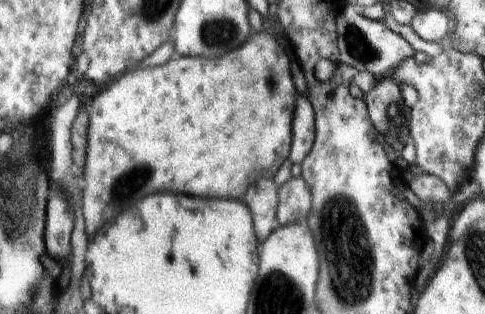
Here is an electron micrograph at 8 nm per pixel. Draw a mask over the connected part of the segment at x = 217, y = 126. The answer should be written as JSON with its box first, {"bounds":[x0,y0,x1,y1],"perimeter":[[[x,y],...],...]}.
{"bounds":[83,30,296,238],"perimeter":[[[252,30],[252,36],[248,42],[238,48],[236,52],[230,52],[222,58],[188,58],[188,55],[176,55],[178,60],[170,60],[164,66],[154,66],[154,68],[133,69],[124,76],[124,80],[116,80],[116,84],[110,84],[106,90],[102,90],[94,102],[92,102],[92,112],[89,115],[88,146],[86,148],[86,164],[84,164],[84,184],[83,206],[84,218],[86,218],[86,230],[88,236],[92,238],[106,222],[118,218],[118,214],[126,212],[132,208],[136,202],[140,202],[146,194],[160,192],[160,190],[170,190],[178,194],[190,194],[190,196],[202,196],[202,198],[232,198],[241,201],[248,186],[252,184],[252,178],[260,176],[272,179],[278,172],[284,160],[288,160],[292,141],[292,114],[296,106],[296,86],[290,74],[290,62],[284,54],[284,46],[274,40],[274,36],[262,32],[256,34]]]}

